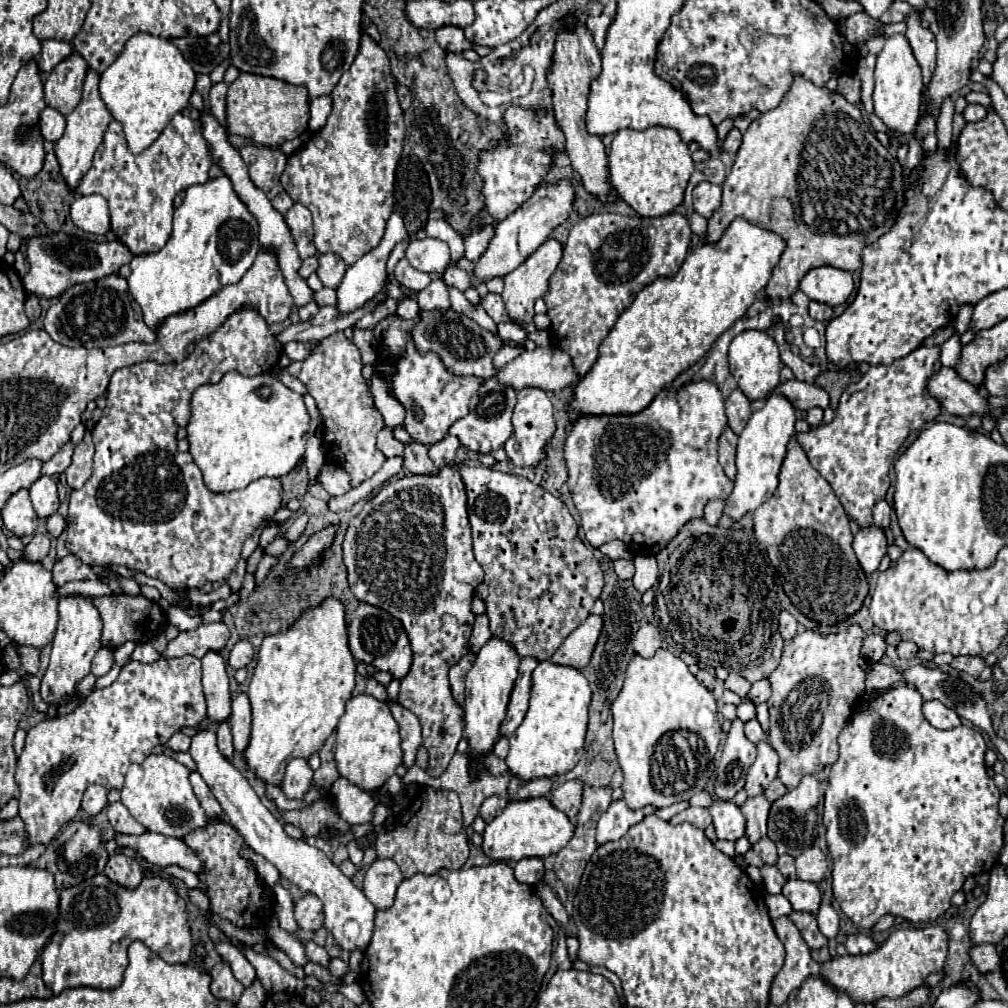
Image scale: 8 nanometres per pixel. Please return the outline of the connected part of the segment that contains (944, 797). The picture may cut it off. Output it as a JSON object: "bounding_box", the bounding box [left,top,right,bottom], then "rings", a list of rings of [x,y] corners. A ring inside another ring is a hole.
{"bounding_box":[824,685,1004,929],"rings":[[[908,685],[900,687],[890,687],[884,691],[880,697],[876,697],[868,709],[854,713],[846,727],[838,735],[838,745],[840,745],[840,755],[838,761],[830,769],[828,777],[828,787],[826,787],[826,799],[824,799],[824,827],[826,827],[826,839],[828,839],[828,851],[832,857],[832,879],[834,879],[834,897],[840,903],[842,913],[860,929],[870,929],[876,925],[876,921],[890,913],[890,915],[902,915],[904,919],[912,923],[932,923],[936,921],[942,913],[950,909],[950,899],[960,887],[964,885],[966,877],[982,873],[982,871],[992,871],[994,865],[998,863],[1000,849],[1004,845],[1002,837],[1002,827],[1004,819],[998,813],[998,799],[1000,791],[994,785],[992,777],[986,771],[984,765],[984,753],[986,753],[986,743],[982,735],[972,729],[972,727],[954,727],[952,731],[942,731],[932,727],[926,717],[922,715],[922,695]]]}

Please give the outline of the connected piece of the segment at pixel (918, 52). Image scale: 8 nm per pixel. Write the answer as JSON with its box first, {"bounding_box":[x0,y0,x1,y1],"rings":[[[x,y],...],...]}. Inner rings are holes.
{"bounding_box":[906,15,936,91],"rings":[[[908,15],[906,23],[908,23],[906,37],[908,37],[910,47],[914,51],[914,57],[918,59],[918,63],[922,67],[924,91],[926,91],[926,85],[930,83],[934,67],[936,67],[936,39],[934,39],[934,35],[932,35],[930,29],[924,29],[920,25],[918,15]]]}

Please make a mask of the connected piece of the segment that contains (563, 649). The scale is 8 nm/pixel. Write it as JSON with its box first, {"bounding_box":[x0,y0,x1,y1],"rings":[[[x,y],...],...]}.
{"bounding_box":[550,615,602,669],"rings":[[[590,615],[576,631],[572,631],[564,639],[564,643],[550,657],[550,661],[556,665],[572,665],[574,669],[584,669],[590,663],[600,629],[602,629],[602,617]]]}

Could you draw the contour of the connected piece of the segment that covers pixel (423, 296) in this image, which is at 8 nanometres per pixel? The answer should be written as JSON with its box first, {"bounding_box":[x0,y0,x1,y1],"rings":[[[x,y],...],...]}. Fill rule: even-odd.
{"bounding_box":[416,277,450,311],"rings":[[[434,277],[432,283],[426,289],[418,291],[416,301],[418,301],[420,309],[428,309],[428,311],[432,311],[432,309],[446,309],[446,307],[450,307],[448,285],[444,283],[442,277]]]}

